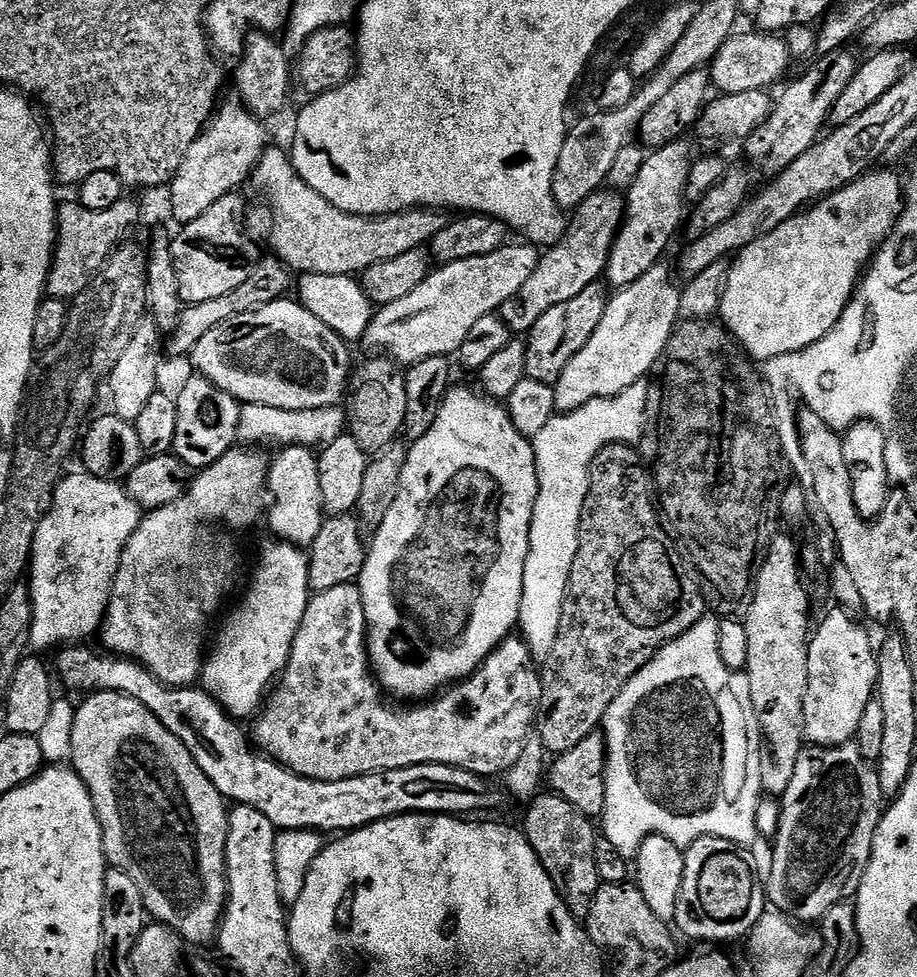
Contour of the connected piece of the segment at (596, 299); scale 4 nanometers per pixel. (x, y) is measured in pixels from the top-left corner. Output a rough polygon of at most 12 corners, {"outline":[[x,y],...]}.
{"outline":[[599,283],[526,333],[526,377],[555,386],[590,342],[609,293]]}

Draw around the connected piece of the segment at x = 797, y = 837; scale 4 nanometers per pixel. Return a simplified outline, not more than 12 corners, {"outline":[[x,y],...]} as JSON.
{"outline":[[855,743],[805,747],[766,900],[819,922],[865,883],[886,797]]}

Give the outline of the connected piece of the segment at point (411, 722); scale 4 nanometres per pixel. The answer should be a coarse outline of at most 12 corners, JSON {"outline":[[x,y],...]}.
{"outline":[[356,584],[315,593],[254,744],[338,782],[526,755],[523,639],[415,706],[384,704]]}

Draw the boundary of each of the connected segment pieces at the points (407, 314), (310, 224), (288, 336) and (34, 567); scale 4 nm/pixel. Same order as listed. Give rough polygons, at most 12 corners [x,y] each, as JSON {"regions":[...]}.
{"regions":[[[527,242],[433,267],[363,343],[401,366],[459,353],[526,286]],[[265,147],[246,227],[296,274],[355,277],[431,245],[434,208],[355,216]],[[292,298],[214,326],[197,373],[241,405],[339,405],[349,345]],[[63,477],[34,534],[33,649],[95,637],[142,509]]]}

